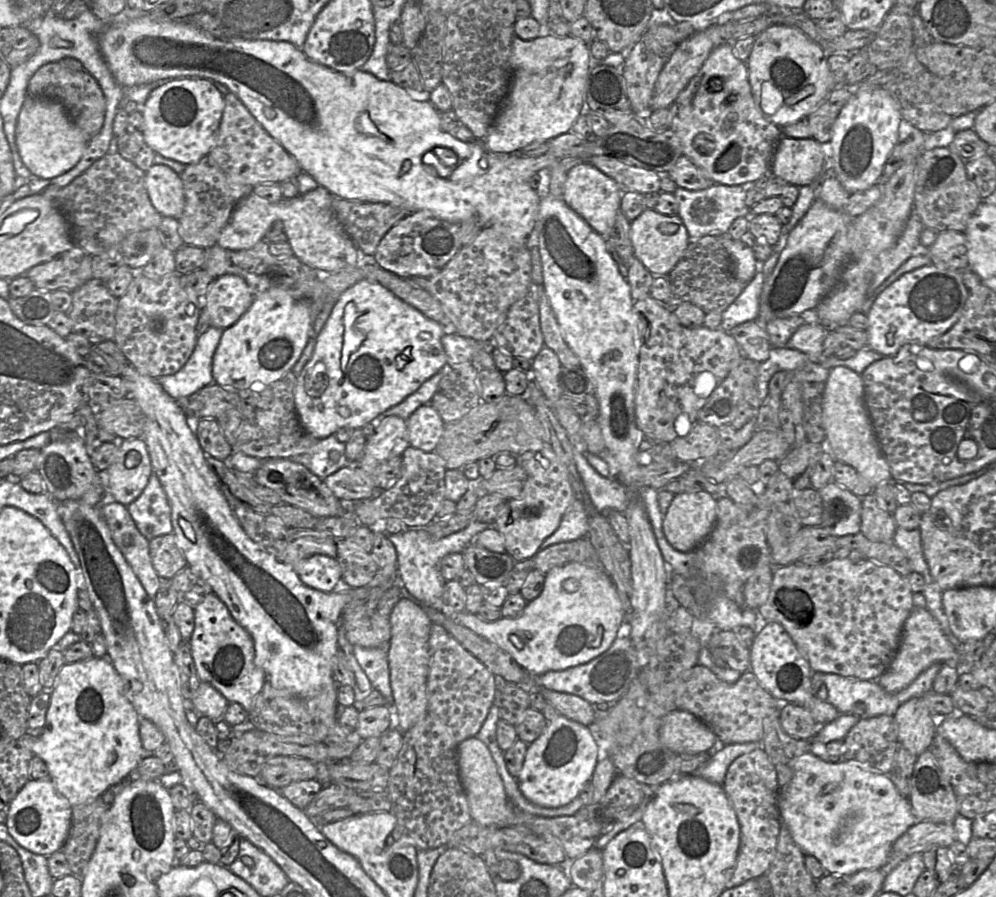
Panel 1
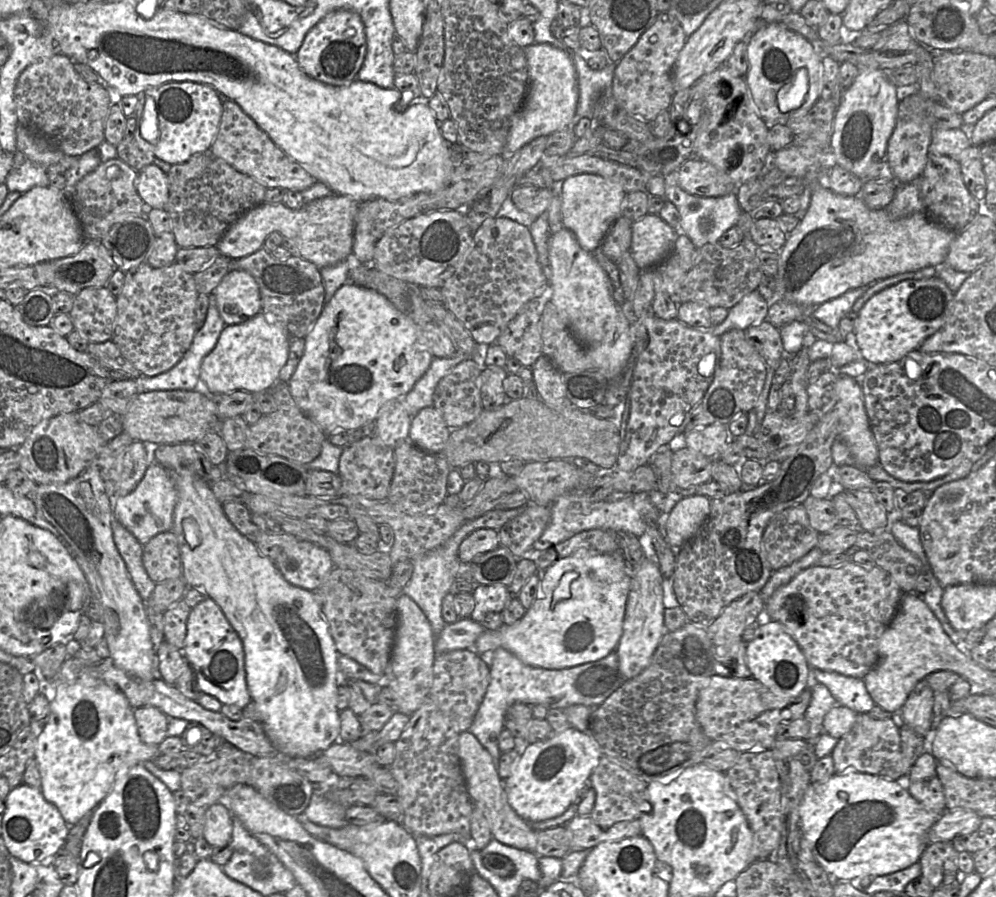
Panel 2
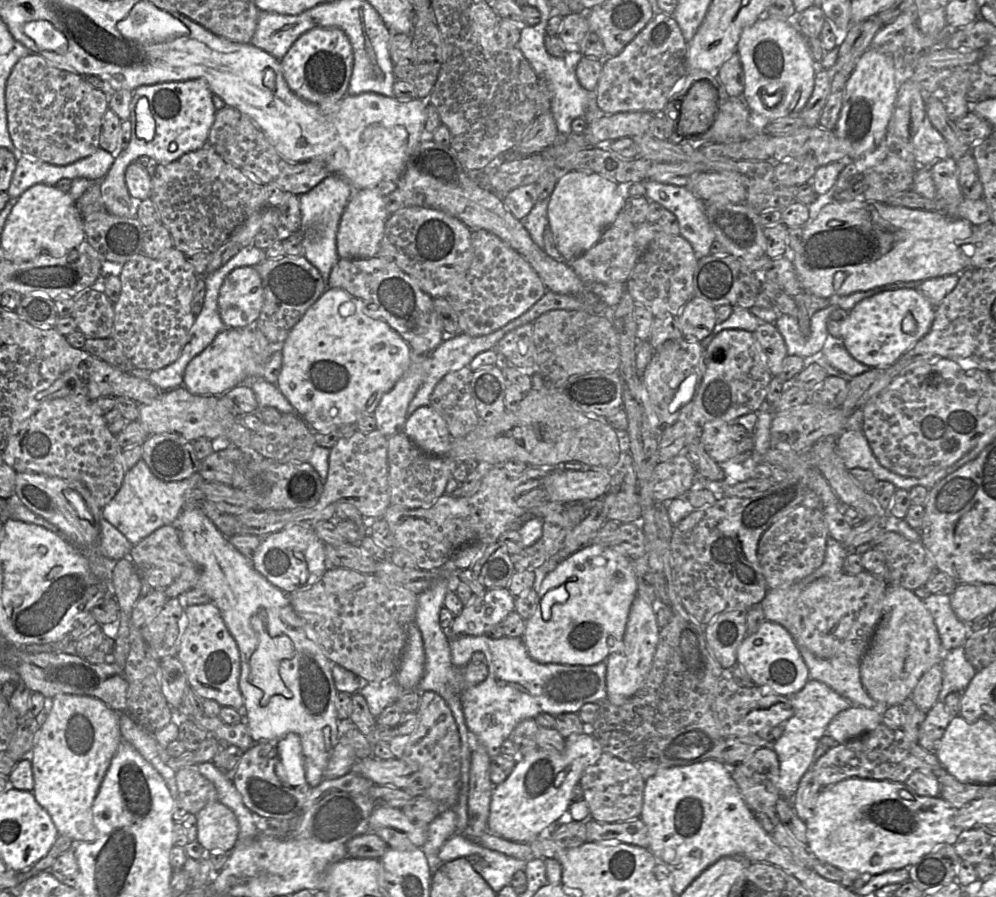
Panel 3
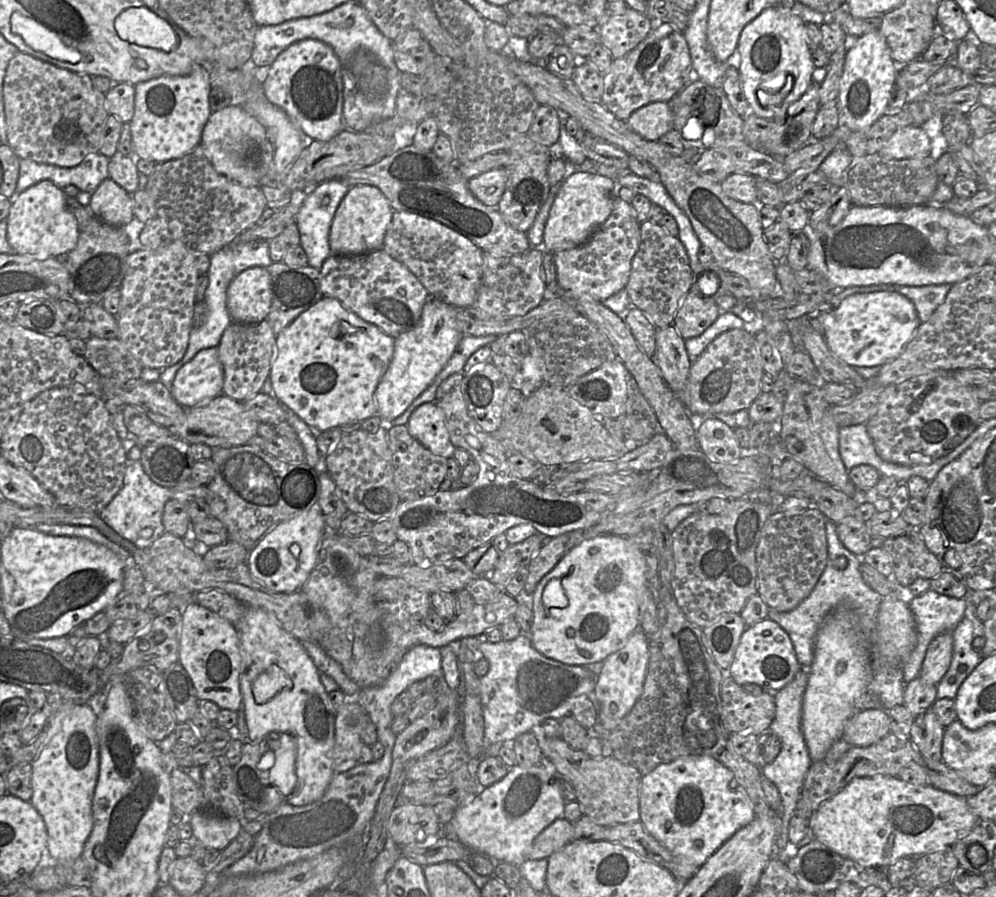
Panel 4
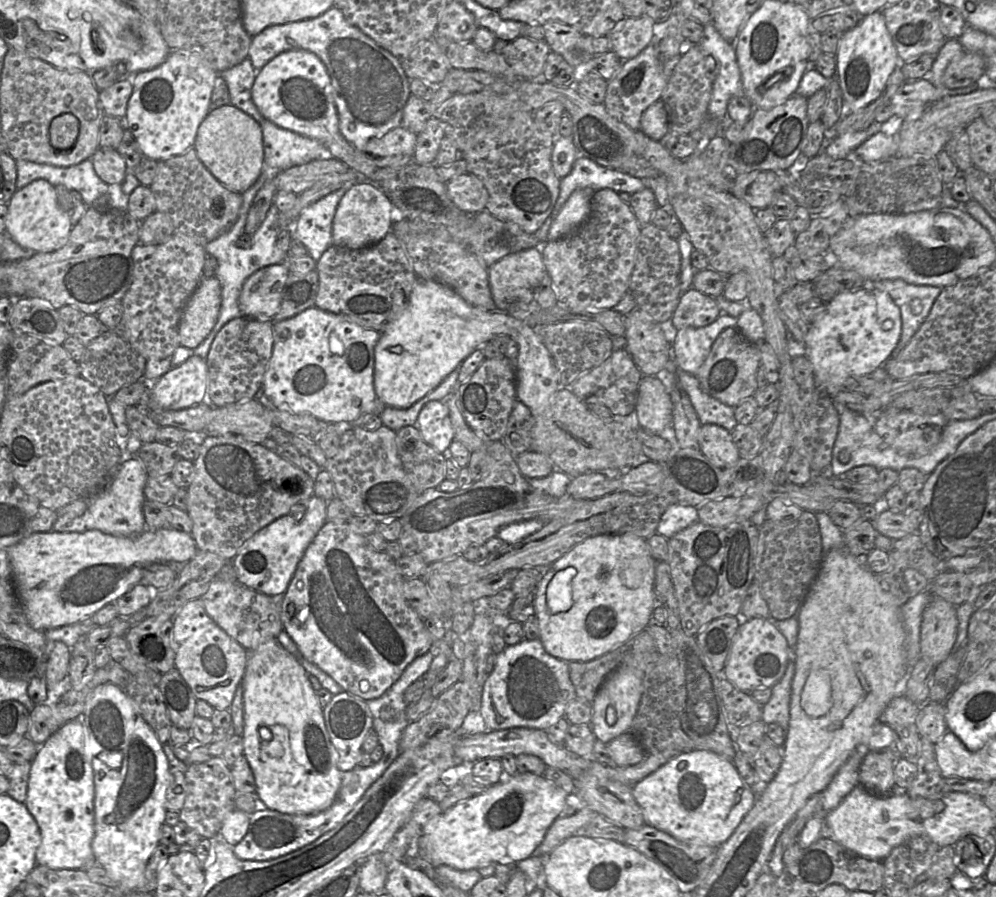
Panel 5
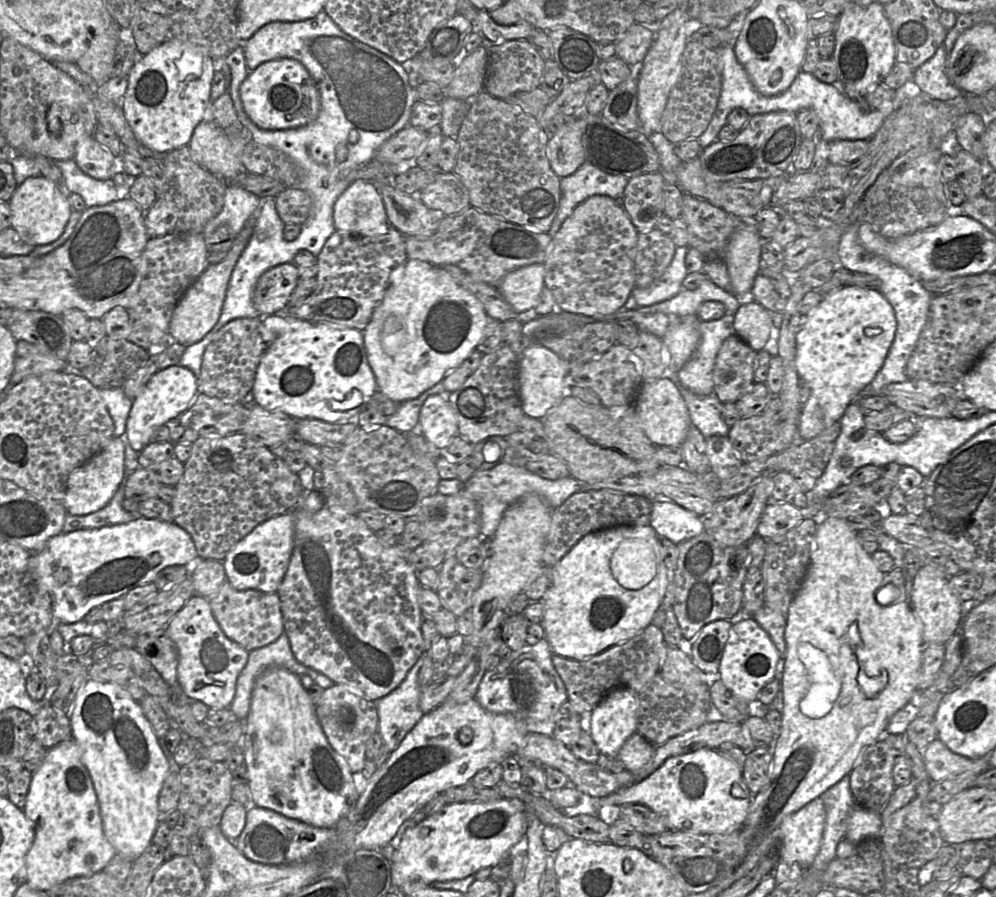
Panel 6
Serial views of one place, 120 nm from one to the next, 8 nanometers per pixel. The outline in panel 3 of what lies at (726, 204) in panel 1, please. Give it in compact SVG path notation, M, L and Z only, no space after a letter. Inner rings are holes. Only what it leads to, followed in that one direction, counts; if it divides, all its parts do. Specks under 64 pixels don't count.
M648 179L643 183L646 191L645 196L650 201L658 202L665 209L675 214L679 223L679 234L691 244L697 260L710 254L710 247L716 237L705 214L703 200L686 186L666 184L652 179Z

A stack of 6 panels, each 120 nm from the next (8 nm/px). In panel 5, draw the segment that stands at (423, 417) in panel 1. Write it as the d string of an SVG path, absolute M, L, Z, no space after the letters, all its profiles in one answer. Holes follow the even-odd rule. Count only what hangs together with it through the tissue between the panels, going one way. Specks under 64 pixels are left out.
M443 401L427 402L419 412L416 427L426 443L439 453L448 455L448 448L454 440L454 428Z

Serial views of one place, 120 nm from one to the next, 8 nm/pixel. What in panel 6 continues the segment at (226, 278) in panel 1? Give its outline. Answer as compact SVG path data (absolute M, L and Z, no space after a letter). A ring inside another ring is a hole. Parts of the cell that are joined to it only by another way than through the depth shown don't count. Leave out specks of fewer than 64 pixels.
M283 263L265 271L258 279L253 304L261 317L285 312L299 275L294 263Z

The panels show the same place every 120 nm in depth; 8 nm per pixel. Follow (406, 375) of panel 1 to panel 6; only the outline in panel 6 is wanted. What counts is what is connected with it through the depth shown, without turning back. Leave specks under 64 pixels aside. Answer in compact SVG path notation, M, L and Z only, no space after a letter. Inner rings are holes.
M275 314L261 318L263 339L266 343L266 350L258 365L254 384L251 390L256 404L259 404L270 411L284 412L294 419L312 418L338 424L349 422L350 417L358 415L361 411L367 408L371 397L377 391L377 384L374 373L367 360L362 331L352 328L335 327L335 325L328 322L311 323L285 314Z

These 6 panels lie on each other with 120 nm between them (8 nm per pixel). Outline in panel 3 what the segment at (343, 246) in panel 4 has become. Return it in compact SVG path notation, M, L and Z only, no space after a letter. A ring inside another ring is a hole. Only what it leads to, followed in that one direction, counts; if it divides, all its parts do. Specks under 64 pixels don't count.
M380 189L354 190L341 215L337 230L336 249L338 257L341 259L366 259L378 255L386 221L389 217L385 196Z

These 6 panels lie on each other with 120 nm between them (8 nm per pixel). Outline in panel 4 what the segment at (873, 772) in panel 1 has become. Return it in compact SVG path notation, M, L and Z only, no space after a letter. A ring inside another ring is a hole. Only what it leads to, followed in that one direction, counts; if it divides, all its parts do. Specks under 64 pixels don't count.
M890 775L855 777L841 791L818 807L811 817L811 831L815 839L837 854L863 866L886 869L902 857L919 857L952 847L967 835L979 821L970 809L967 798L942 791L930 784L909 784Z

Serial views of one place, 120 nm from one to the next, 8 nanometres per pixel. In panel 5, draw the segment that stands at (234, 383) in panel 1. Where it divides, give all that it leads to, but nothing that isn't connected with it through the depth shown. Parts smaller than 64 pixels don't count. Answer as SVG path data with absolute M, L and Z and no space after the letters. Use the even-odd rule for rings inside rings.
M193 355L150 384L151 407L181 410L207 401L206 359Z

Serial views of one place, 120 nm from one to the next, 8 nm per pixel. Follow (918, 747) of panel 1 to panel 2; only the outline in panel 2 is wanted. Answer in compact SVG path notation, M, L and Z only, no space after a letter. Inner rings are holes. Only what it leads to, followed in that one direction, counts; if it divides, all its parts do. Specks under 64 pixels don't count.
M926 679L920 680L908 695L898 713L901 723L929 740L933 715L934 691Z

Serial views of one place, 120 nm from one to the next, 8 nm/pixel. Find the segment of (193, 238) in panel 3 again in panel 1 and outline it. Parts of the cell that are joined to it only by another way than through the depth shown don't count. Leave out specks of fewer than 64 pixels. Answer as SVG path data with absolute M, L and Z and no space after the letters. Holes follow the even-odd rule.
M203 157L195 164L186 165L180 175L185 195L185 207L178 219L179 234L185 245L209 248L217 244L225 225L237 204L253 192L253 187L232 180L213 159Z

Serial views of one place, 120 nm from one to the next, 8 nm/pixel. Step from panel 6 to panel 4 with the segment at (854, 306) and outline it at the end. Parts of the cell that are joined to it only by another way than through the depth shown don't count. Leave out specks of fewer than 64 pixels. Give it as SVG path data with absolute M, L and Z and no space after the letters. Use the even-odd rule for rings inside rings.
M856 293L825 316L823 336L832 353L849 366L881 367L901 355L920 324L913 303L900 293Z

